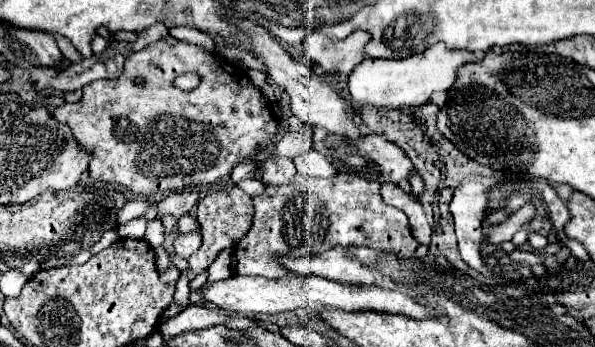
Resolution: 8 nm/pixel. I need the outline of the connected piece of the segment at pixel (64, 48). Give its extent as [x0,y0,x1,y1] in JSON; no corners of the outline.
[53,33,81,61]

